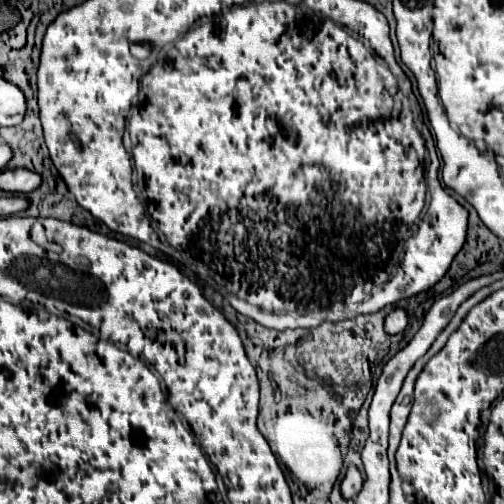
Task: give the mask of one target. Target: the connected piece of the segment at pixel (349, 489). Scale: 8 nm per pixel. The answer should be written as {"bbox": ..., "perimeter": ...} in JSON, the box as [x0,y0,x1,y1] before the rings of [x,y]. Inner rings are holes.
{"bbox":[342,466,362,498],"perimeter":[[[348,466],[346,476],[342,480],[342,496],[344,498],[356,498],[360,488],[362,488],[362,472],[356,466]]]}

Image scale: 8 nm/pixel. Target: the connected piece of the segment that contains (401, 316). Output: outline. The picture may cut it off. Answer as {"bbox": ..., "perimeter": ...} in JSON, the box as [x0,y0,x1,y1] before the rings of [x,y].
{"bbox":[384,308,408,334],"perimeter":[[[394,308],[388,316],[386,316],[386,324],[384,324],[384,330],[388,334],[398,334],[402,330],[406,330],[408,326],[408,314],[404,308]]]}

